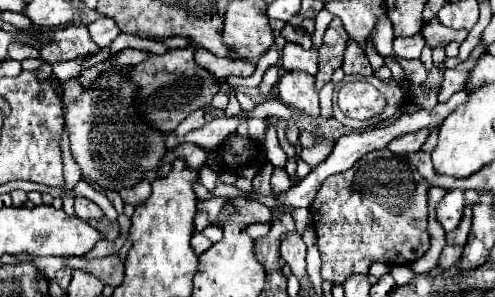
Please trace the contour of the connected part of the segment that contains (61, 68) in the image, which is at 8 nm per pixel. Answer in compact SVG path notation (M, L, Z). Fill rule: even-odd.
M80 57L80 59L74 59L74 61L56 63L56 65L52 65L52 67L54 67L54 73L58 75L58 79L60 79L62 83L66 83L68 79L78 79L78 77L80 77L84 61L86 61L86 57Z

